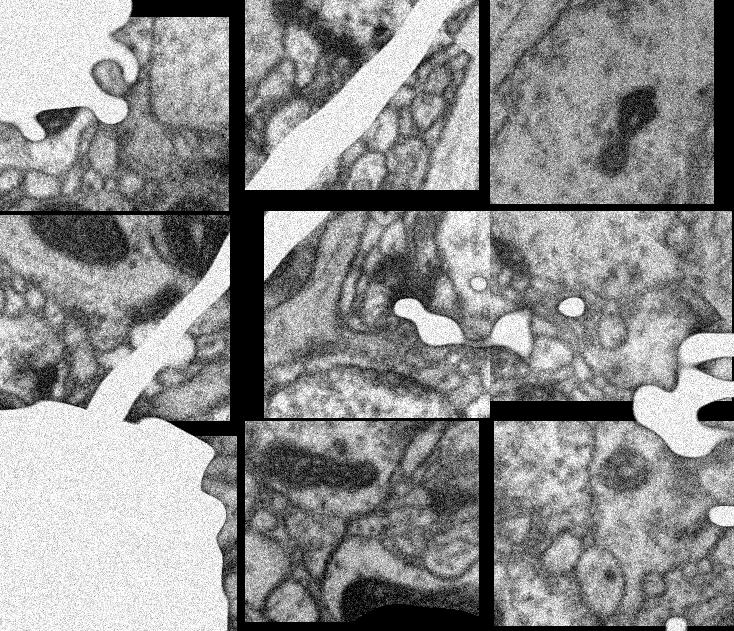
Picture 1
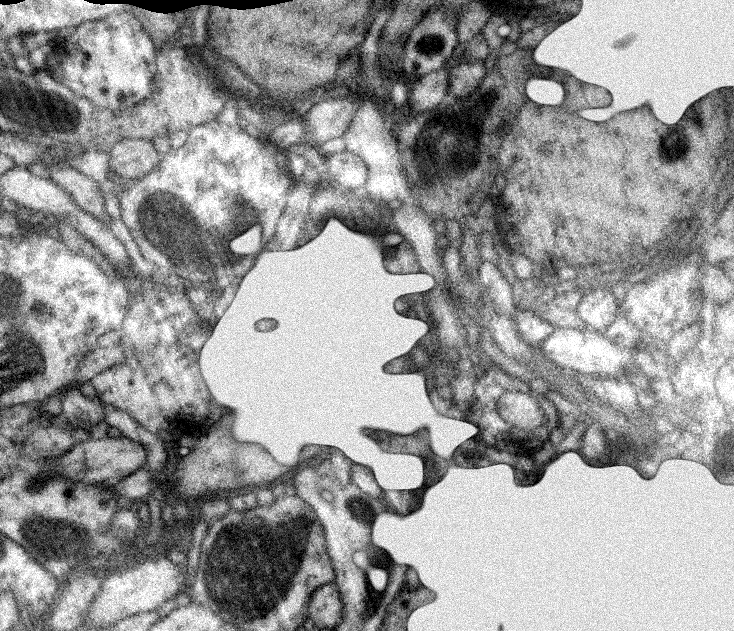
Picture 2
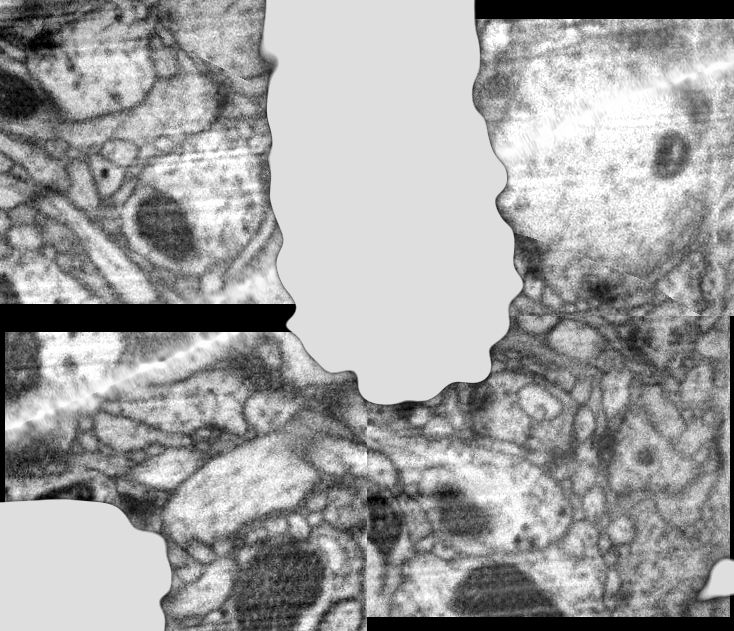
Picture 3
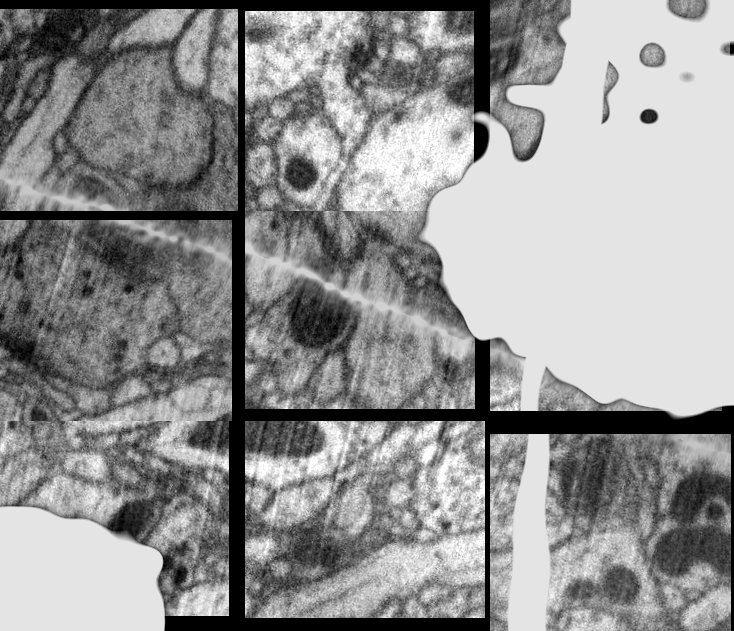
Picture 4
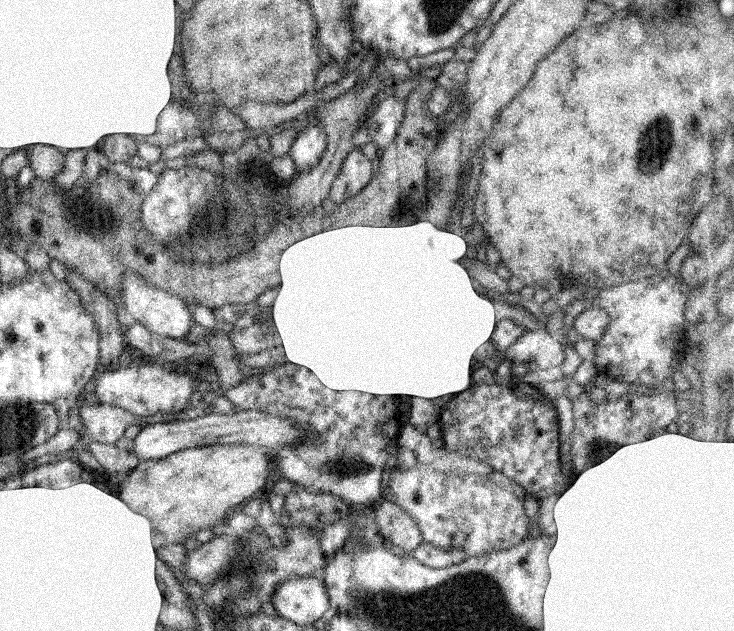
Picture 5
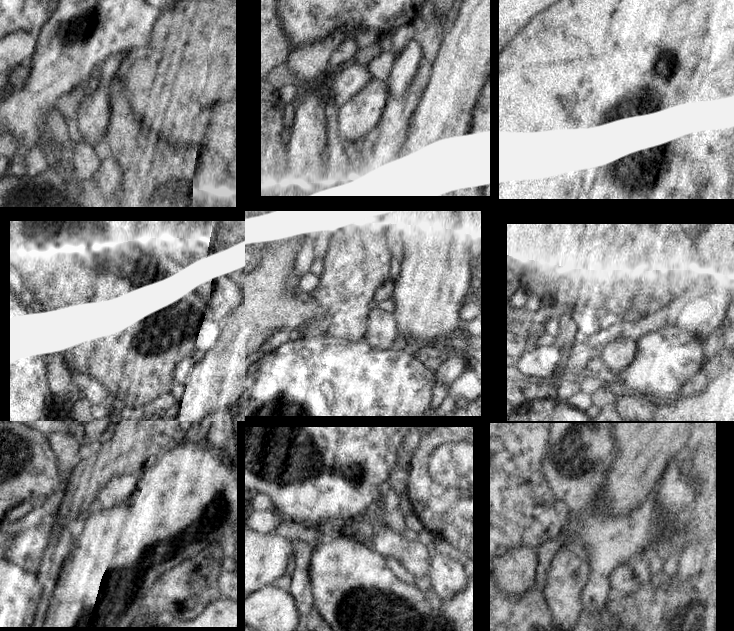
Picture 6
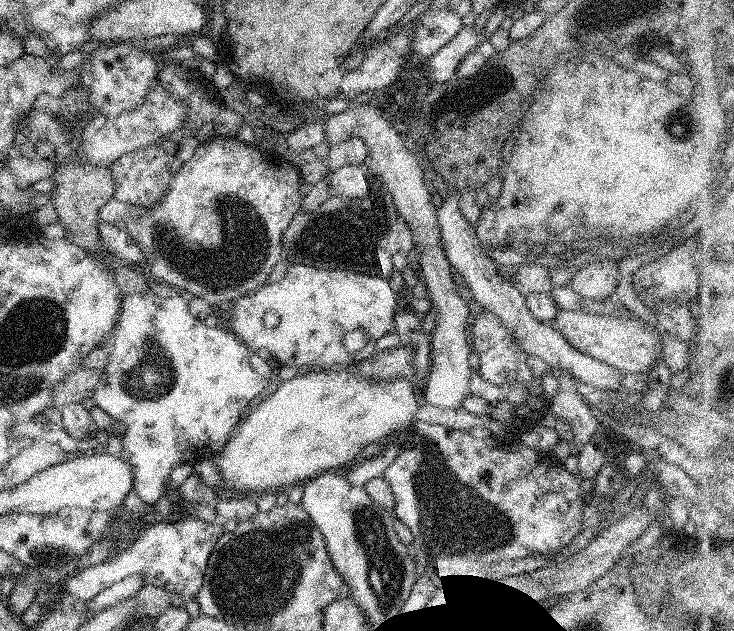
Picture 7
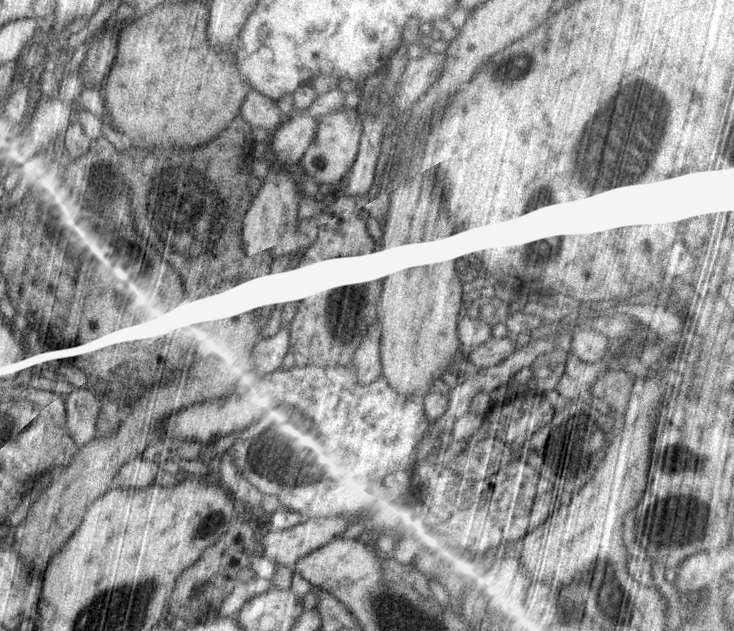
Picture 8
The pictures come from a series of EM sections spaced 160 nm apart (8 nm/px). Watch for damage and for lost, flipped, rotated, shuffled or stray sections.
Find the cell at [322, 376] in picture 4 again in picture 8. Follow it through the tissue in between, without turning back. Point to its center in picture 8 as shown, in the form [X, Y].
[367, 362]

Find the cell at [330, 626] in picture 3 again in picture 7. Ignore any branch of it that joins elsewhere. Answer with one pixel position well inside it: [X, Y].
[345, 623]

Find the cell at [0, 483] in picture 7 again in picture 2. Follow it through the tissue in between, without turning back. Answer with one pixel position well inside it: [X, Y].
[52, 442]

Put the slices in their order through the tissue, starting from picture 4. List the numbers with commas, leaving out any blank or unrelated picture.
4, 8, 6, 1, 5, 3, 2, 7

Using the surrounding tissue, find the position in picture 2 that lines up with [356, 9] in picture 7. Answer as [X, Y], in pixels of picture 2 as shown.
[359, 25]

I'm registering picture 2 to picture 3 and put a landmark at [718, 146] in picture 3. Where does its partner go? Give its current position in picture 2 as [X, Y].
[711, 139]

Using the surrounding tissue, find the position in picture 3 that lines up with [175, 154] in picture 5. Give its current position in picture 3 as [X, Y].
[168, 153]

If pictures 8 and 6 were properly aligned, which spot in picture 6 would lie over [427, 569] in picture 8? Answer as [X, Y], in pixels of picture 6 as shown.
[409, 575]

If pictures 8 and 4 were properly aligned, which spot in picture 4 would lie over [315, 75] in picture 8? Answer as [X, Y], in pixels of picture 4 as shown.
[289, 90]

